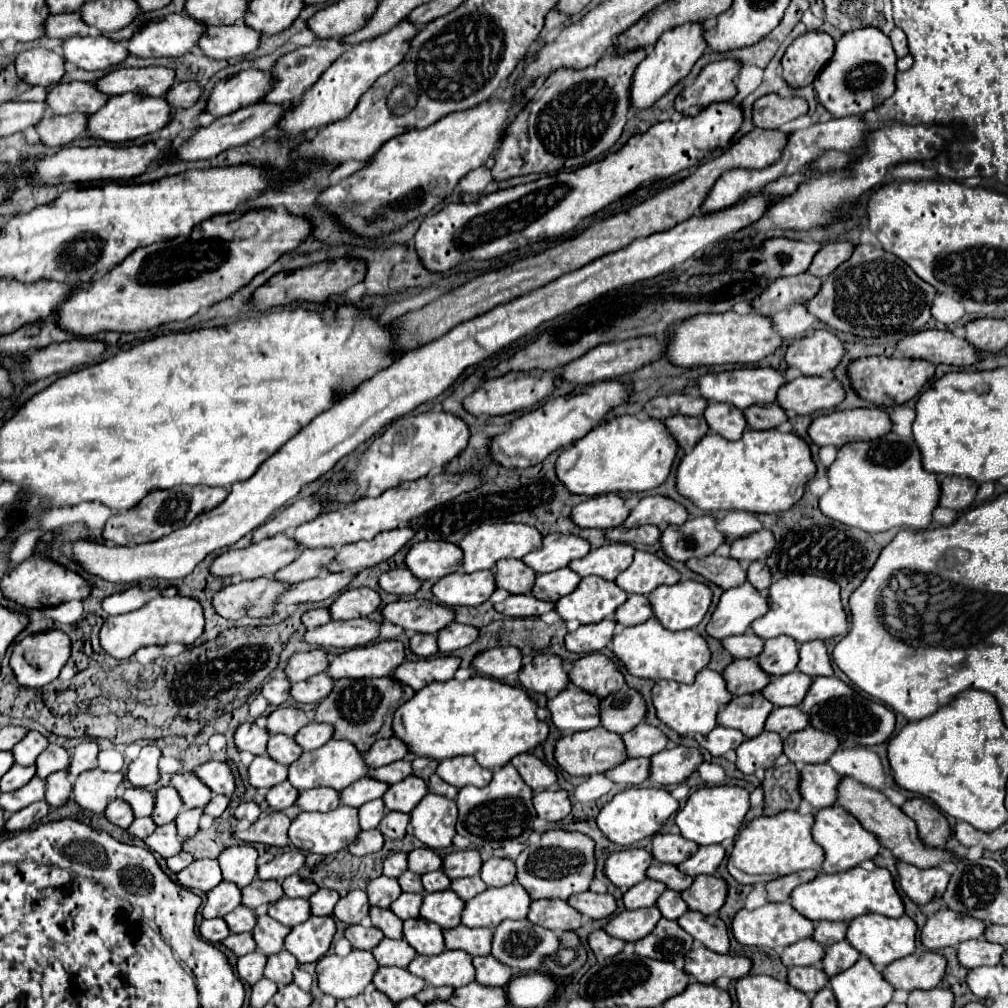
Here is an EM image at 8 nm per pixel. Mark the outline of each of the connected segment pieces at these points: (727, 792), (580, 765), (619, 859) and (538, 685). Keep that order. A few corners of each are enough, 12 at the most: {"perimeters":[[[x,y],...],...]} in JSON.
{"perimeters":[[[706,786],[678,810],[698,846],[738,834],[750,802],[740,786]],[[598,726],[562,736],[554,758],[572,776],[626,760],[618,734]],[[644,848],[608,856],[604,874],[628,890],[646,880],[652,854]],[[538,654],[518,672],[524,690],[558,694],[570,684],[562,660]]]}

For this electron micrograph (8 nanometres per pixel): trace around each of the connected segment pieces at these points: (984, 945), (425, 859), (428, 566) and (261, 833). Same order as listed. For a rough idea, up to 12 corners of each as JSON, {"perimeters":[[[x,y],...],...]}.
{"perimeters":[[[984,938],[962,942],[956,950],[960,966],[1000,964],[1004,946]],[[430,848],[408,854],[408,870],[426,874],[442,868],[440,856]],[[446,540],[414,544],[404,562],[418,580],[462,568],[462,550]],[[260,816],[234,838],[248,844],[288,846],[290,818]]]}

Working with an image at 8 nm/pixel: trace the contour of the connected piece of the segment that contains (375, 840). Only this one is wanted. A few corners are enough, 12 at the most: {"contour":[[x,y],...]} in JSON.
{"contour":[[380,830],[360,832],[348,846],[354,856],[378,852],[384,846]]}

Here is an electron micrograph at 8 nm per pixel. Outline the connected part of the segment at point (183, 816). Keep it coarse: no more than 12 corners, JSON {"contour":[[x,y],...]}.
{"contour":[[182,810],[174,824],[182,840],[198,832],[202,810]]}

